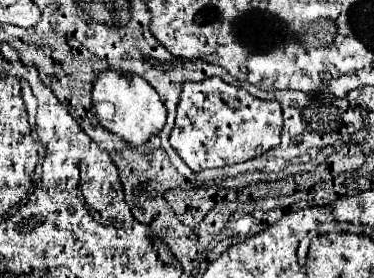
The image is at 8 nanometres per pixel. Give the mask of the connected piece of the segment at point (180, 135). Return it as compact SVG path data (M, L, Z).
M215 76L201 82L187 82L181 91L177 119L171 129L171 145L191 171L225 167L259 157L279 145L283 115L277 101L263 101L249 91Z

